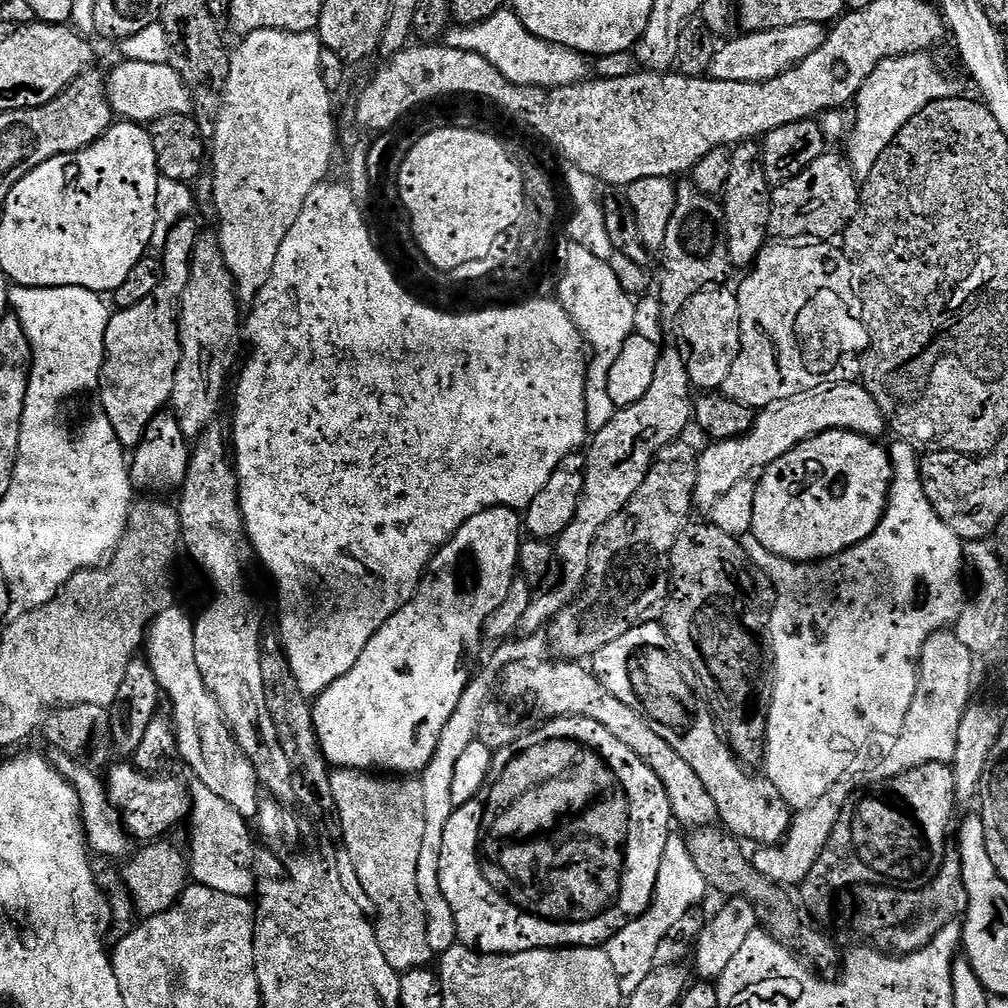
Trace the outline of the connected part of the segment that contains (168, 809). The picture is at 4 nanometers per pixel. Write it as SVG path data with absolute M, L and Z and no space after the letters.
M128 762L116 763L120 764L112 764L107 769L108 803L112 805L115 815L124 826L124 831L133 841L155 842L167 837L167 832L175 824L180 824L183 820L185 823L190 814L190 797L183 783L179 784L176 780L159 776L147 776L145 772L139 772Z

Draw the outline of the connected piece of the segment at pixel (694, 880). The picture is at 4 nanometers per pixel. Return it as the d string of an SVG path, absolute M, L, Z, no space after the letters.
M677 834L669 835L666 851L662 854L662 866L658 866L658 882L652 905L645 910L637 920L631 920L618 934L614 934L606 945L610 962L614 962L614 974L618 974L620 991L625 997L632 996L642 982L654 970L652 959L658 944L665 939L670 930L684 922L687 912L699 909L704 903L704 895L709 895L710 889L706 878L702 878L702 870L690 858L690 850L685 837Z

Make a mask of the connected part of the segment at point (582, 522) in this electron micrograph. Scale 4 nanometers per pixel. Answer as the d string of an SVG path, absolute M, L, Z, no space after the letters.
M665 347L661 351L658 366L654 366L654 382L650 382L650 390L646 390L646 394L634 402L634 406L619 409L609 425L591 437L586 448L584 489L577 514L554 544L559 557L560 582L548 593L537 595L530 606L526 606L526 614L522 614L519 627L524 636L543 633L566 605L574 603L588 577L590 554L598 538L598 530L602 530L602 526L606 526L606 522L610 522L610 518L614 518L614 514L622 511L626 502L634 498L638 486L642 486L646 474L652 469L656 455L667 444L681 439L688 424L690 428L693 423L694 385L688 376L685 353L677 348Z

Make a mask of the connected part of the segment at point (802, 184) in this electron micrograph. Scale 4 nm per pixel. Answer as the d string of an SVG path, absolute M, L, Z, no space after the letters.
M832 150L825 151L822 158L818 158L814 162L810 162L810 166L806 166L806 170L802 170L802 174L798 174L798 178L790 178L790 182L785 184L778 184L773 187L772 190L772 209L770 210L770 222L768 223L769 233L777 241L780 242L800 242L807 238L812 242L828 242L833 238L831 236L839 237L843 233L844 229L847 228L848 223L855 218L860 212L860 201L862 199L862 184L861 181L857 180L856 175L852 173L852 167L848 165L847 159L843 155L840 156Z

